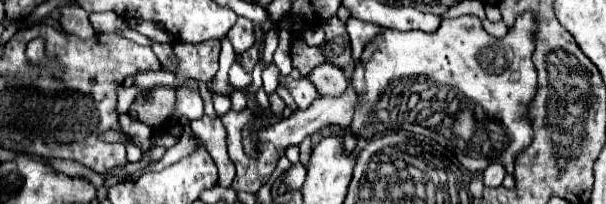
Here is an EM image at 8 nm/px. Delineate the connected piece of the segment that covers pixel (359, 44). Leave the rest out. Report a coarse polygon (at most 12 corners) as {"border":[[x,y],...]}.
{"border":[[350,17],[346,31],[352,57],[358,61],[364,45],[378,35],[380,27]]}

